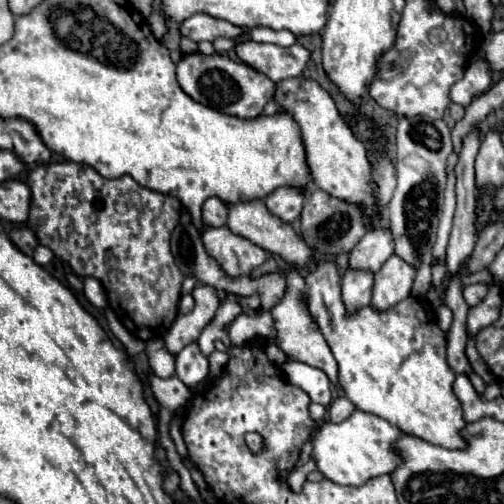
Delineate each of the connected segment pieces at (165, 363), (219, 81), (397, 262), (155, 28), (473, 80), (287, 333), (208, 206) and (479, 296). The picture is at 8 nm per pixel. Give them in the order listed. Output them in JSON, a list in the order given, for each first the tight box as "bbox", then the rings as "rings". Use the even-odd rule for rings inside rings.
[{"bbox":[147,340,175,378],"rings":[[[163,340],[147,342],[147,354],[149,354],[151,368],[159,378],[169,378],[175,374],[175,356],[165,352]]]},{"bbox":[177,52,275,118],"rings":[[[201,52],[185,54],[177,64],[177,80],[179,86],[199,104],[215,108],[219,112],[237,116],[237,118],[255,118],[263,112],[265,104],[275,94],[275,82],[265,74],[249,68],[243,62],[231,60],[229,56],[205,56]]]},{"bbox":[371,256,413,312],"rings":[[[391,256],[375,274],[371,308],[377,312],[385,312],[397,302],[405,300],[411,292],[413,278],[413,268],[409,268],[409,264],[405,264],[399,256]]]},{"bbox":[147,14,167,38],"rings":[[[151,14],[151,16],[147,18],[147,22],[149,22],[149,28],[151,28],[151,32],[153,32],[157,38],[161,38],[161,36],[167,32],[167,28],[165,28],[165,16]]]},{"bbox":[451,58,491,106],"rings":[[[479,58],[479,60],[473,60],[467,70],[465,70],[465,76],[455,82],[451,86],[451,102],[457,102],[461,106],[469,106],[471,100],[485,92],[487,88],[491,86],[491,74],[489,74],[489,64],[485,64],[485,58]]]},{"bbox":[271,270,339,386],"rings":[[[297,270],[287,272],[285,278],[287,278],[287,292],[285,292],[283,300],[271,310],[271,314],[273,314],[273,318],[275,318],[275,328],[277,328],[277,332],[279,332],[279,334],[277,334],[277,340],[279,340],[281,348],[283,348],[283,352],[289,354],[293,360],[299,360],[299,362],[305,362],[305,364],[309,364],[309,366],[315,366],[315,368],[323,370],[323,372],[329,376],[329,380],[331,380],[335,386],[339,386],[339,372],[337,372],[337,362],[335,362],[335,358],[333,358],[333,352],[331,352],[331,348],[329,348],[327,340],[323,338],[319,326],[317,326],[315,320],[309,316],[309,312],[307,312],[307,308],[305,308],[305,304],[303,304],[303,300],[301,300],[301,294],[303,294],[303,290],[305,290],[305,280],[299,276]]]},{"bbox":[203,198,229,226],"rings":[[[207,198],[203,202],[203,222],[207,226],[223,226],[227,222],[229,208],[219,198]]]},{"bbox":[463,282,489,308],"rings":[[[479,282],[479,284],[469,284],[469,286],[463,290],[463,298],[465,298],[467,306],[473,308],[473,306],[477,306],[477,304],[487,296],[487,292],[489,292],[489,284],[483,284],[483,282]]]}]

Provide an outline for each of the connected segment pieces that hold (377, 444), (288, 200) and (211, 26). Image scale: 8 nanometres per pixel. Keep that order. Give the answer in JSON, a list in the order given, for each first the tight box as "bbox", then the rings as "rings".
[{"bbox":[313,410,403,486],"rings":[[[355,410],[353,416],[343,420],[341,424],[325,422],[317,434],[313,436],[313,458],[317,462],[317,468],[333,482],[343,486],[363,486],[365,482],[391,474],[397,466],[403,464],[401,452],[397,448],[397,442],[403,438],[403,430],[395,424],[387,422],[385,418],[377,414],[367,414],[361,410]]]},{"bbox":[265,188,303,222],"rings":[[[277,188],[273,194],[265,198],[265,206],[269,212],[285,222],[293,222],[301,216],[303,208],[303,192],[299,188]]]},{"bbox":[181,14,247,42],"rings":[[[195,14],[191,18],[187,18],[183,24],[181,24],[181,34],[193,42],[201,42],[201,40],[209,40],[213,42],[217,36],[223,36],[223,38],[237,38],[241,34],[245,34],[247,28],[241,28],[241,26],[235,26],[227,20],[219,20],[219,18],[213,18],[209,14]]]}]

